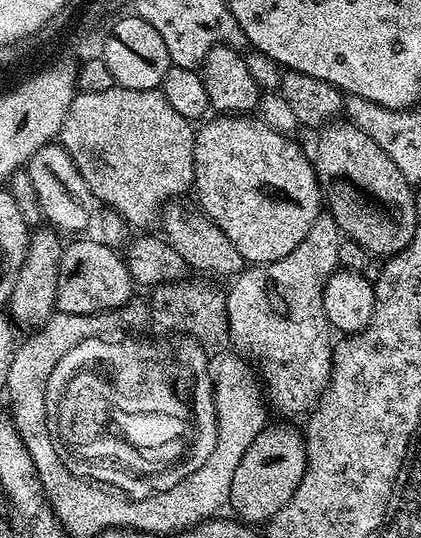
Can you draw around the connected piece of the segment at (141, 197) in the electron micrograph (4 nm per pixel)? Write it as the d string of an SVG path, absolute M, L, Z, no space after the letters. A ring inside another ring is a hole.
M113 87L93 93L77 92L64 116L58 134L59 144L76 164L76 170L86 179L86 187L96 196L101 206L112 209L129 226L148 225L157 220L169 199L193 188L194 175L194 132L193 122L188 121L156 89L130 90Z

